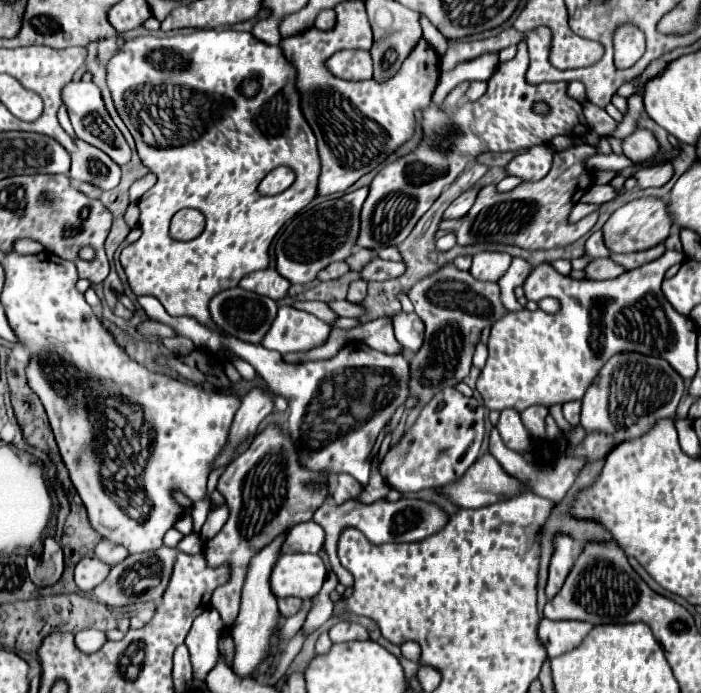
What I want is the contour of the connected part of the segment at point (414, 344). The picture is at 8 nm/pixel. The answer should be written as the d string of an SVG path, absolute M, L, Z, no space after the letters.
M400 311L394 317L394 333L398 343L408 353L418 353L420 345L424 343L424 323L420 321L420 317L416 317L416 313Z

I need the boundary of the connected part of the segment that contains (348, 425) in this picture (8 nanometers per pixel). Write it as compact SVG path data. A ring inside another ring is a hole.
M138 297L136 305L146 313L148 319L172 327L178 337L192 339L198 349L216 353L220 347L228 347L232 353L248 361L268 383L268 387L288 401L288 433L296 445L298 461L304 469L328 475L348 473L362 485L368 483L376 439L396 409L402 407L410 397L410 361L404 353L388 355L360 341L352 341L330 359L288 363L280 353L262 345L210 333L210 329L204 329L192 317L172 317L154 297Z

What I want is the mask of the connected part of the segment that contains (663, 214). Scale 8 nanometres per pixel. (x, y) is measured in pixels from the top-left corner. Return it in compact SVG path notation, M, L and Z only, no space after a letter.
M642 197L616 209L612 217L606 221L602 231L604 231L604 243L610 253L638 253L662 243L672 231L672 219L668 215L664 199Z

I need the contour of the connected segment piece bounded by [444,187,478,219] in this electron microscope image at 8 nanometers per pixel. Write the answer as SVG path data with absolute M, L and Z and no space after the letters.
M472 187L466 193L462 193L456 201L452 201L452 205L444 213L444 219L460 219L460 217L464 217L470 211L470 207L474 205L476 193L478 193L478 187Z

